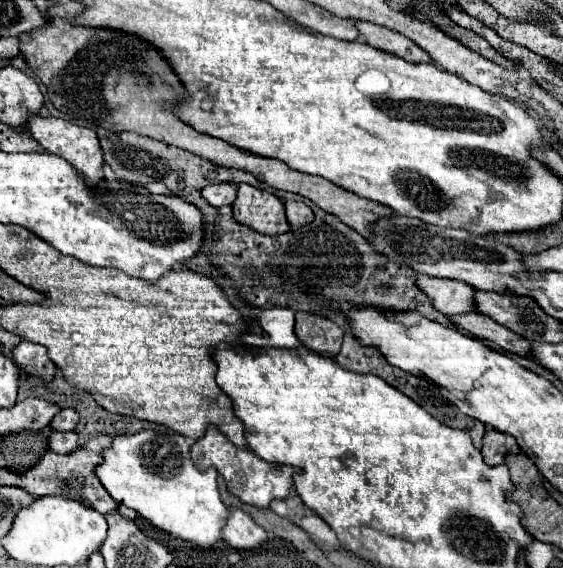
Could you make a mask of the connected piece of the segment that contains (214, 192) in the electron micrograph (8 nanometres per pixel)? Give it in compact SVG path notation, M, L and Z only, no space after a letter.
M213 184L213 186L207 186L201 190L201 196L215 208L221 208L221 206L231 206L235 202L235 196L237 196L237 188L233 184Z

